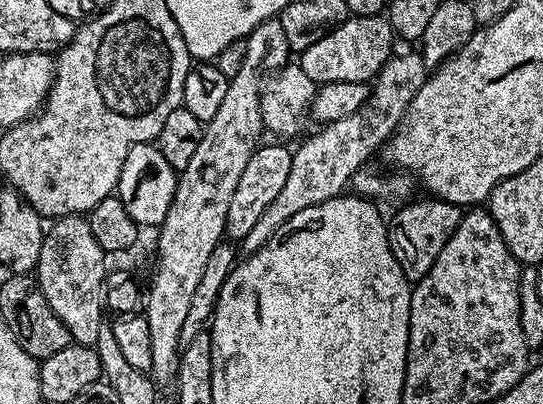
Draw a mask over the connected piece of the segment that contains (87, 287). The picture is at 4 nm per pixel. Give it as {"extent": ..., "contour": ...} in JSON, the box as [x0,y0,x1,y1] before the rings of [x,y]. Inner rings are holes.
{"extent":[34,214,106,347],"contour":[[[83,214],[61,215],[45,230],[42,241],[42,253],[38,253],[38,265],[34,270],[34,278],[40,284],[42,293],[54,309],[58,321],[66,325],[73,343],[80,343],[83,347],[94,347],[98,341],[98,329],[106,323],[106,308],[102,298],[102,288],[106,283],[106,266],[104,267],[106,252],[94,241],[94,233],[90,233],[90,225]]]}

